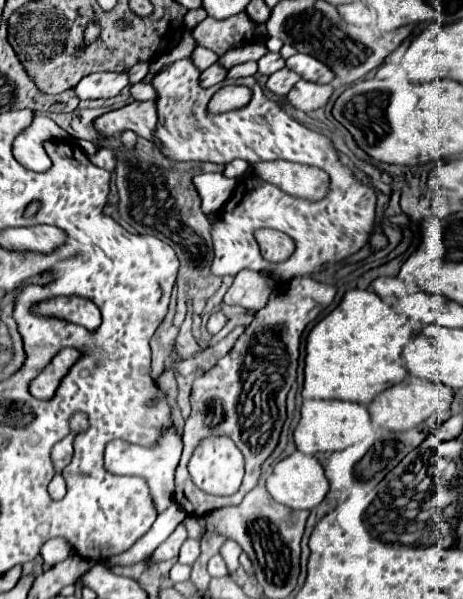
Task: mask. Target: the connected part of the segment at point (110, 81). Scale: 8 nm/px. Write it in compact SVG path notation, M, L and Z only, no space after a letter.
M95 72L85 76L73 90L81 100L91 98L113 98L125 86L129 86L127 72Z

